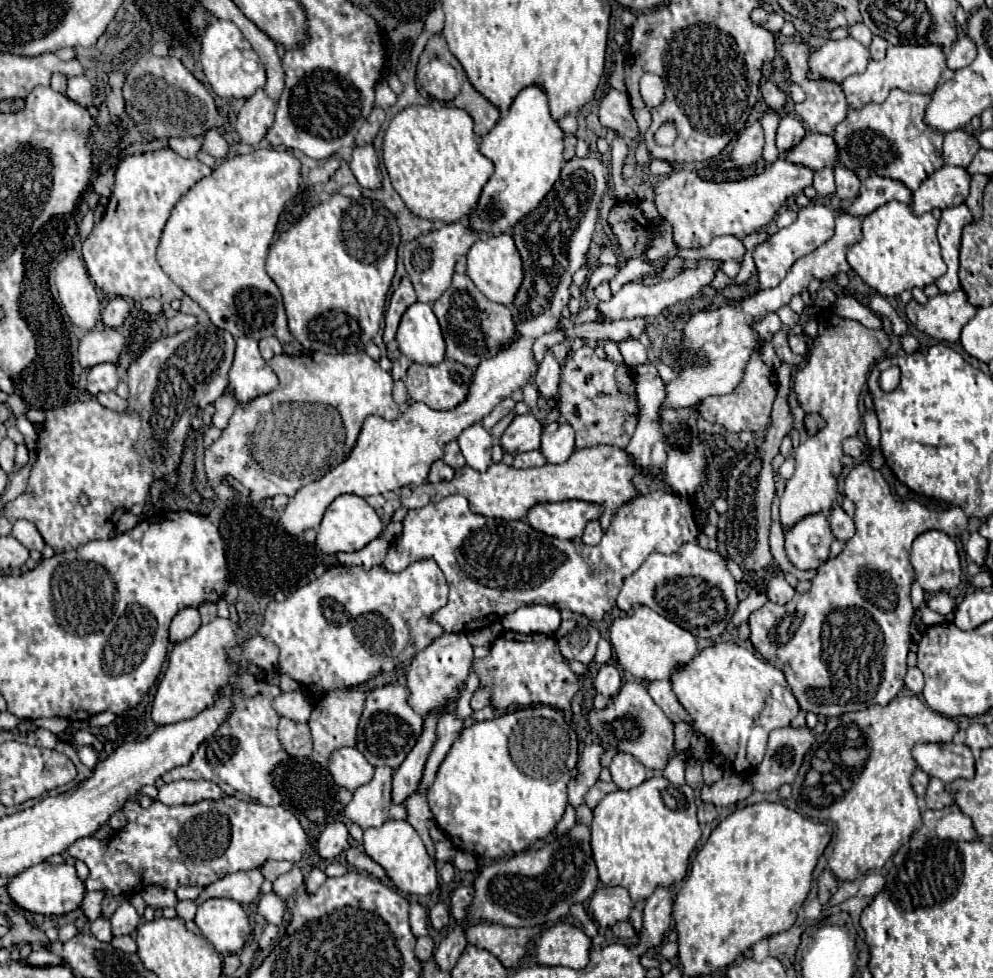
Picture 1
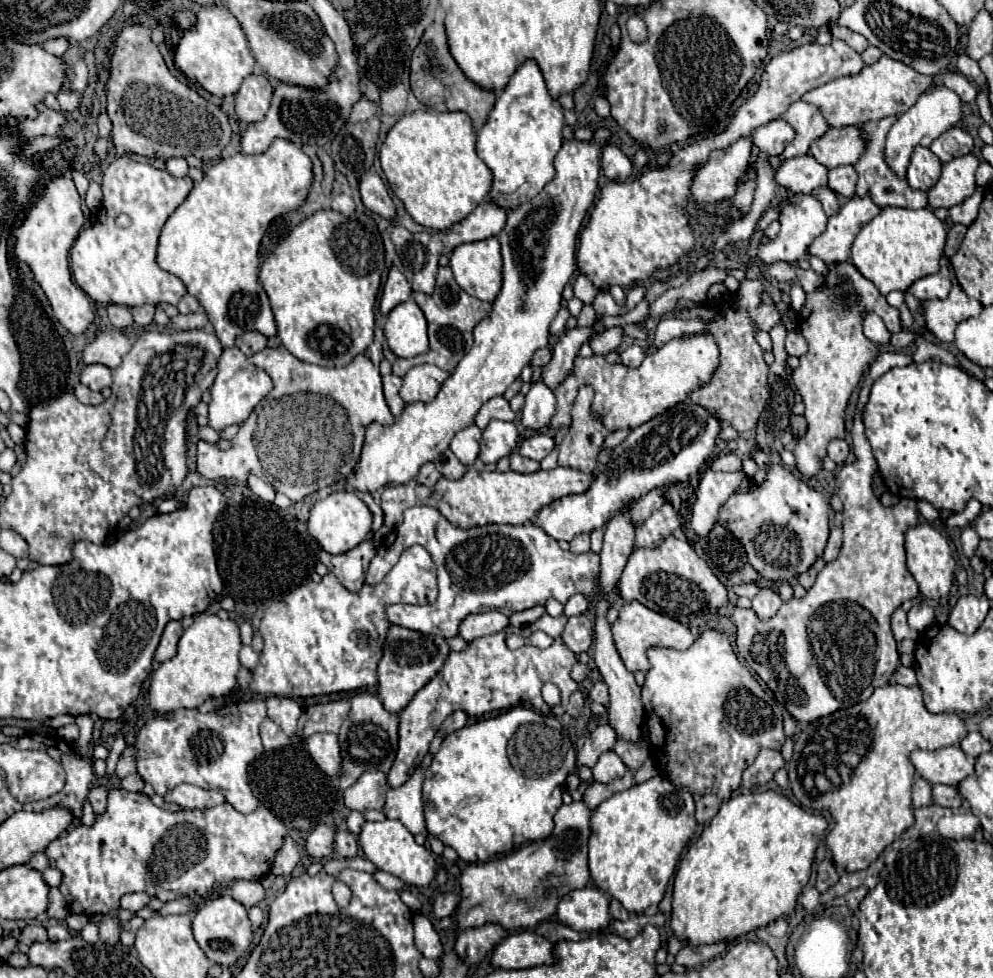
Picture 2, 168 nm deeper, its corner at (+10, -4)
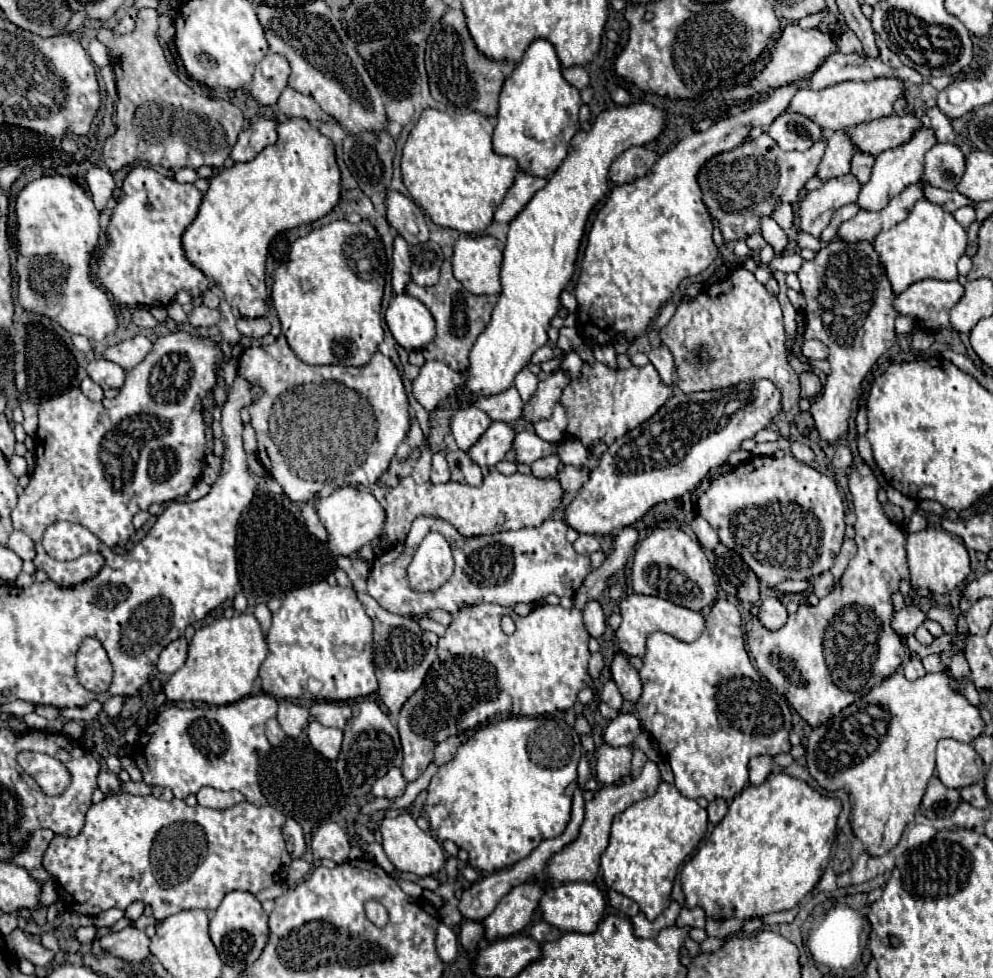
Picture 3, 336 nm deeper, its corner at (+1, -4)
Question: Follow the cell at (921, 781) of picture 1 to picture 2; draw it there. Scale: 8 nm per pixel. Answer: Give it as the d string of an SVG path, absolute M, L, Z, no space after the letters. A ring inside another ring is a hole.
M918 777L914 781L914 787L912 787L912 803L914 803L916 809L918 807L932 805L932 785L926 779L922 779L922 777Z

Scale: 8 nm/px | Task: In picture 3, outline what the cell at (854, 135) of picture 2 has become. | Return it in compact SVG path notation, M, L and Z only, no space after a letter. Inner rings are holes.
M911 113L891 115L891 117L855 125L853 129L849 129L849 137L857 151L871 153L873 157L877 157L887 149L903 145L919 127L921 121Z

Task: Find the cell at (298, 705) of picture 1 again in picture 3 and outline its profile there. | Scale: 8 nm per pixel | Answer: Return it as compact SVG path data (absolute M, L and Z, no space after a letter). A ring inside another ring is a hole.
M279 701L277 721L289 737L299 737L299 733L309 723L309 709L303 705L295 705L291 701Z

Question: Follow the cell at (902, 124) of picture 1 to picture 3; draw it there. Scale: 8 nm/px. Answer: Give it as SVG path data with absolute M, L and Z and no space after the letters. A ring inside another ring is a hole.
M937 143L925 153L925 181L933 187L953 191L965 171L965 155L957 145Z

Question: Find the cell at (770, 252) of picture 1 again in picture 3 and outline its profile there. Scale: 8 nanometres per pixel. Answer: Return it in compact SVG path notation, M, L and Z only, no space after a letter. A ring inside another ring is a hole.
M851 173L839 179L825 181L819 189L809 191L797 203L797 227L819 239L823 229L831 223L833 213L839 207L857 201L859 189L861 185Z

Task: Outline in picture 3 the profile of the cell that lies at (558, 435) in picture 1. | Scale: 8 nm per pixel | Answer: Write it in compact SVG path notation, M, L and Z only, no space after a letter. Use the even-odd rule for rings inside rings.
M517 433L515 441L513 441L513 449L517 453L517 461L519 463L527 463L531 465L533 461L547 457L547 455L555 455L557 453L557 443L549 443L539 439L535 433Z

